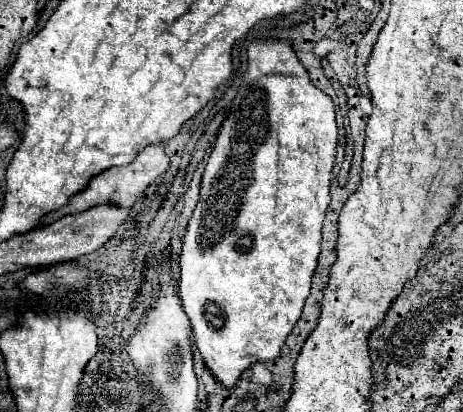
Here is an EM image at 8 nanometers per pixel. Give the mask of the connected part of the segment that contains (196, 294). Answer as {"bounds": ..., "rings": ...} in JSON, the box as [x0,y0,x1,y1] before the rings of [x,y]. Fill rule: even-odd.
{"bounds":[180,39,338,389],"rings":[[[288,39],[284,41],[254,41],[248,47],[248,69],[242,77],[242,85],[238,87],[238,93],[232,101],[228,119],[222,123],[222,131],[218,135],[218,141],[214,149],[210,151],[210,159],[206,163],[204,175],[202,175],[202,189],[200,189],[200,199],[198,205],[194,207],[192,219],[188,221],[186,235],[184,235],[184,245],[182,245],[182,255],[180,255],[180,297],[184,303],[184,309],[188,317],[192,319],[192,329],[196,337],[196,351],[206,365],[206,369],[214,375],[218,383],[222,383],[226,389],[234,389],[236,383],[240,381],[240,375],[254,365],[256,361],[272,361],[280,355],[282,345],[290,331],[294,329],[296,321],[302,315],[304,301],[310,293],[310,281],[318,263],[320,255],[320,241],[322,241],[322,221],[330,205],[330,179],[332,179],[332,169],[334,169],[334,159],[336,159],[336,141],[338,141],[338,129],[336,129],[336,119],[334,119],[334,103],[332,99],[316,89],[308,77],[308,71],[304,65],[300,65],[300,59],[296,57],[292,43]]]}

